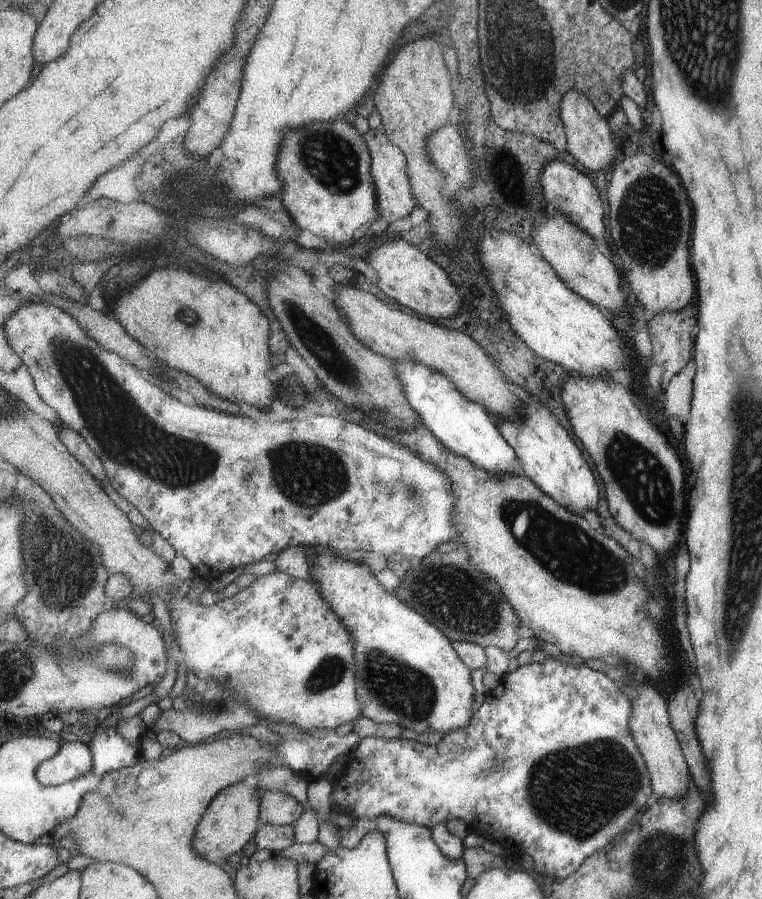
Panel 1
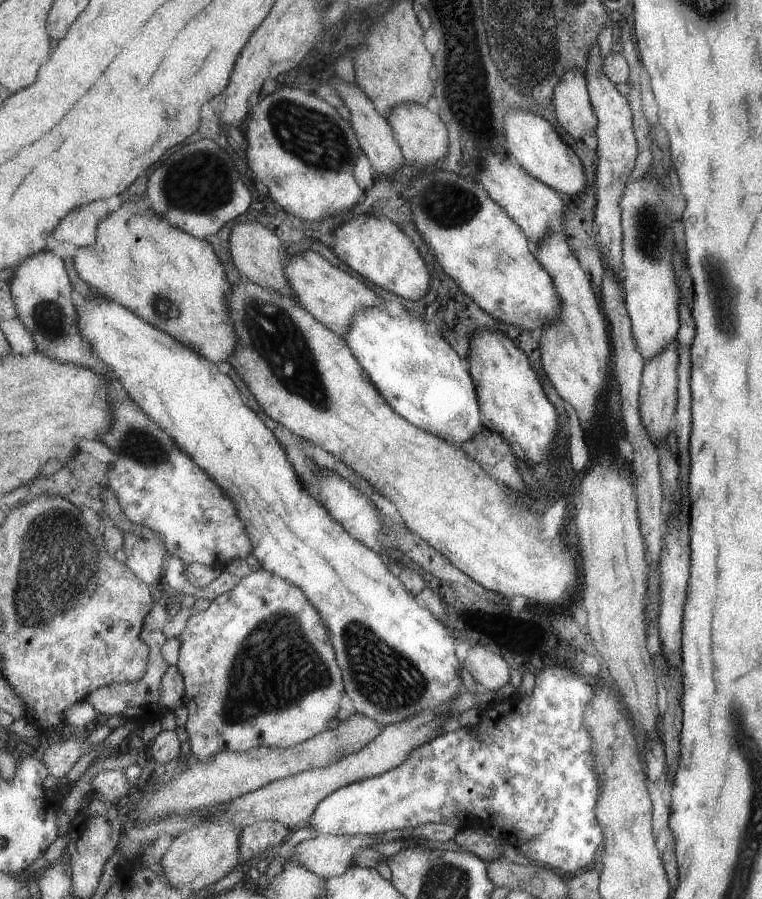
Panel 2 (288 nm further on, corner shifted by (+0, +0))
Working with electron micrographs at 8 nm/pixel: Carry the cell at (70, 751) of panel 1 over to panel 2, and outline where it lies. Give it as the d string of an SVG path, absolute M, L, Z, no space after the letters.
M101 770L97 776L93 776L91 780L93 784L93 792L97 800L103 800L107 804L115 804L121 796L129 794L129 778L125 776L125 772L121 770Z

